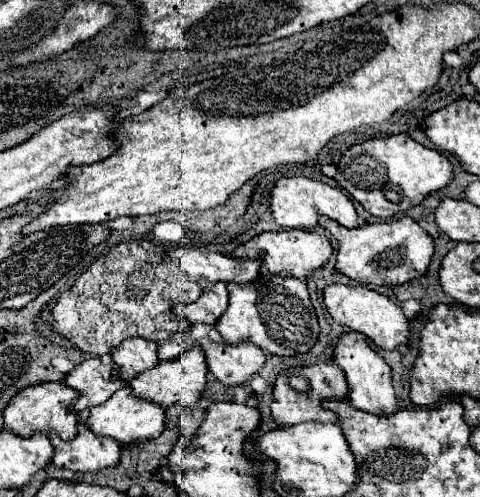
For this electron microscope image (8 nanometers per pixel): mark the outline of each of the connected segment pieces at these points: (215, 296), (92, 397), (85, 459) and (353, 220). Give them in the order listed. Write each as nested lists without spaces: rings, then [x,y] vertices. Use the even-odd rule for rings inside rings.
[[[218,283],[204,291],[196,301],[188,305],[176,305],[176,313],[184,315],[190,323],[210,323],[214,325],[228,307],[226,283]]]
[[[92,357],[76,365],[66,375],[66,385],[78,391],[78,399],[70,405],[74,413],[86,411],[90,407],[96,407],[104,401],[108,401],[118,389],[122,389],[126,383],[114,377],[114,363],[110,359]]]
[[[78,421],[78,437],[62,441],[56,433],[48,433],[54,445],[52,461],[72,471],[98,471],[120,461],[120,445],[108,437],[96,437],[82,421]]]
[[[308,177],[278,179],[270,191],[270,209],[274,221],[286,229],[312,229],[314,225],[318,225],[320,215],[326,215],[344,227],[358,225],[358,213],[354,209],[354,203],[340,189]]]

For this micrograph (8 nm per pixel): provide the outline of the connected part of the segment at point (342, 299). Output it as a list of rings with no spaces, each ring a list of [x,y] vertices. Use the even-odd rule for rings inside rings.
[[[328,285],[324,289],[324,305],[326,311],[330,313],[330,317],[356,333],[366,335],[368,339],[372,339],[380,349],[396,349],[398,345],[408,343],[408,319],[404,317],[402,309],[398,305],[394,305],[386,295],[376,293],[372,289],[366,289],[364,285]]]

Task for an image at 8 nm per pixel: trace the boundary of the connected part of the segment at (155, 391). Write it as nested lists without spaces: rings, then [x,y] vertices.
[[[192,347],[192,349],[186,349],[180,357],[172,359],[172,361],[160,361],[154,369],[140,373],[140,377],[134,377],[130,381],[130,387],[136,397],[150,399],[164,409],[170,407],[172,403],[190,407],[200,399],[200,393],[206,385],[206,371],[208,371],[208,367],[206,367],[206,359],[204,359],[204,351],[200,347]]]

